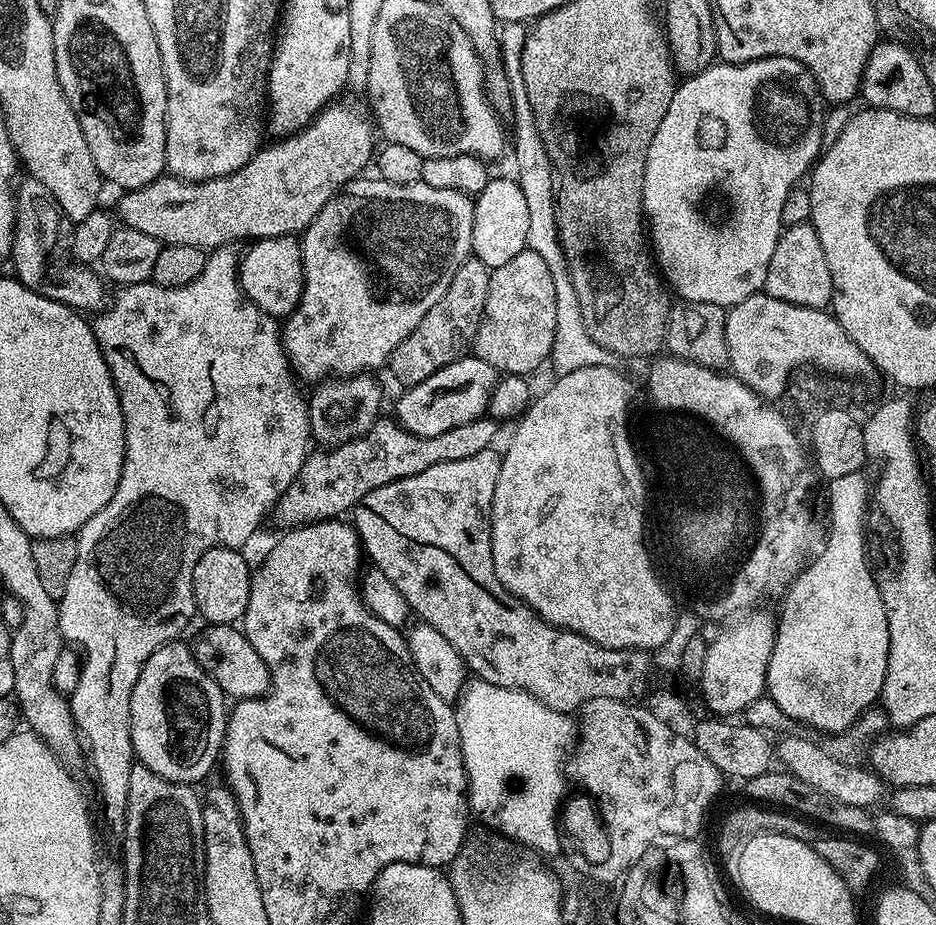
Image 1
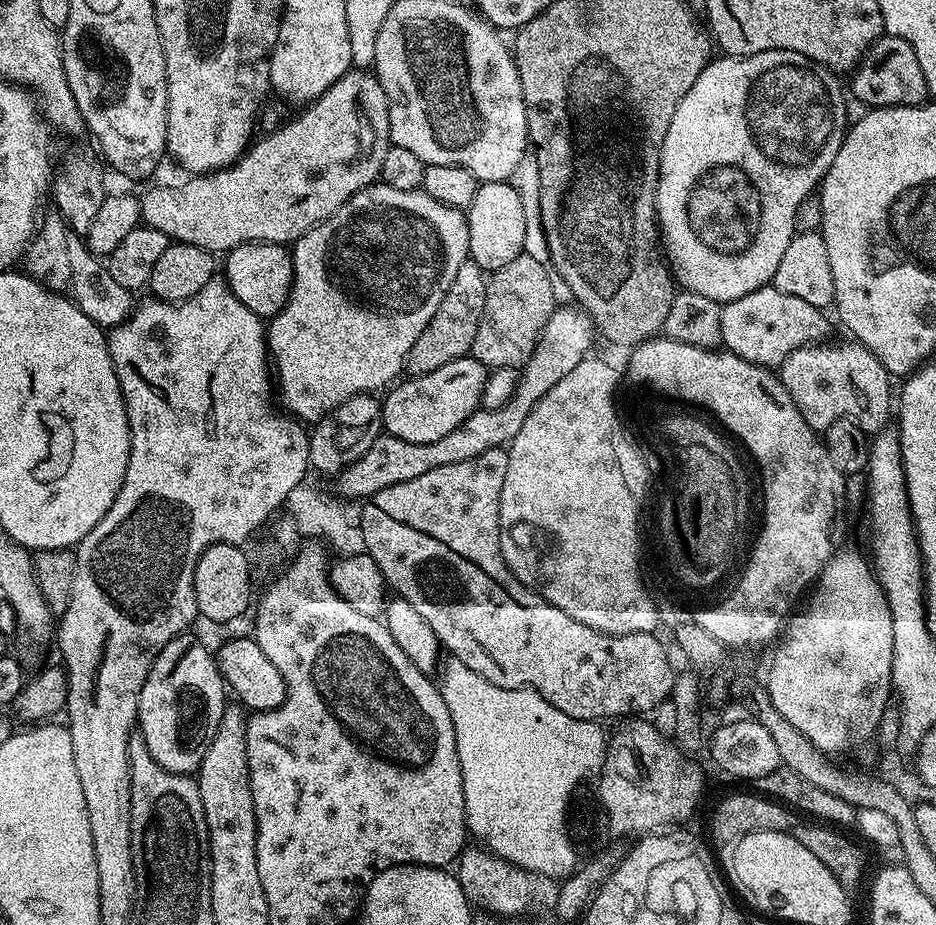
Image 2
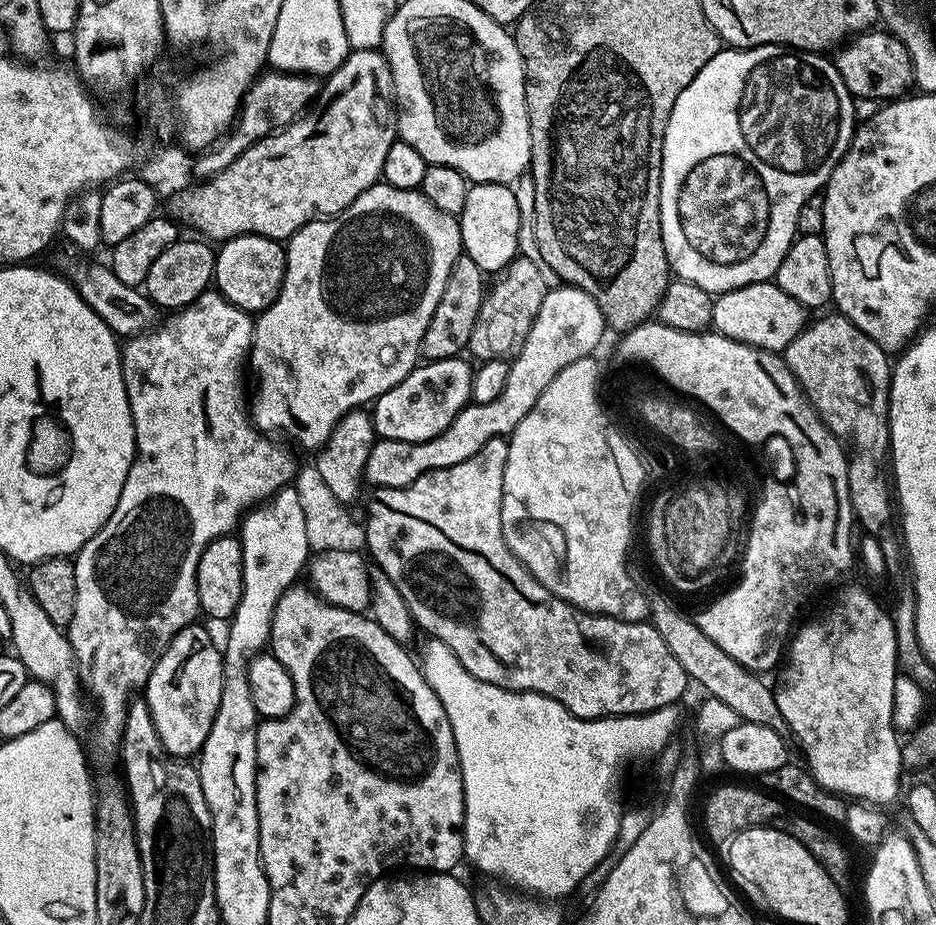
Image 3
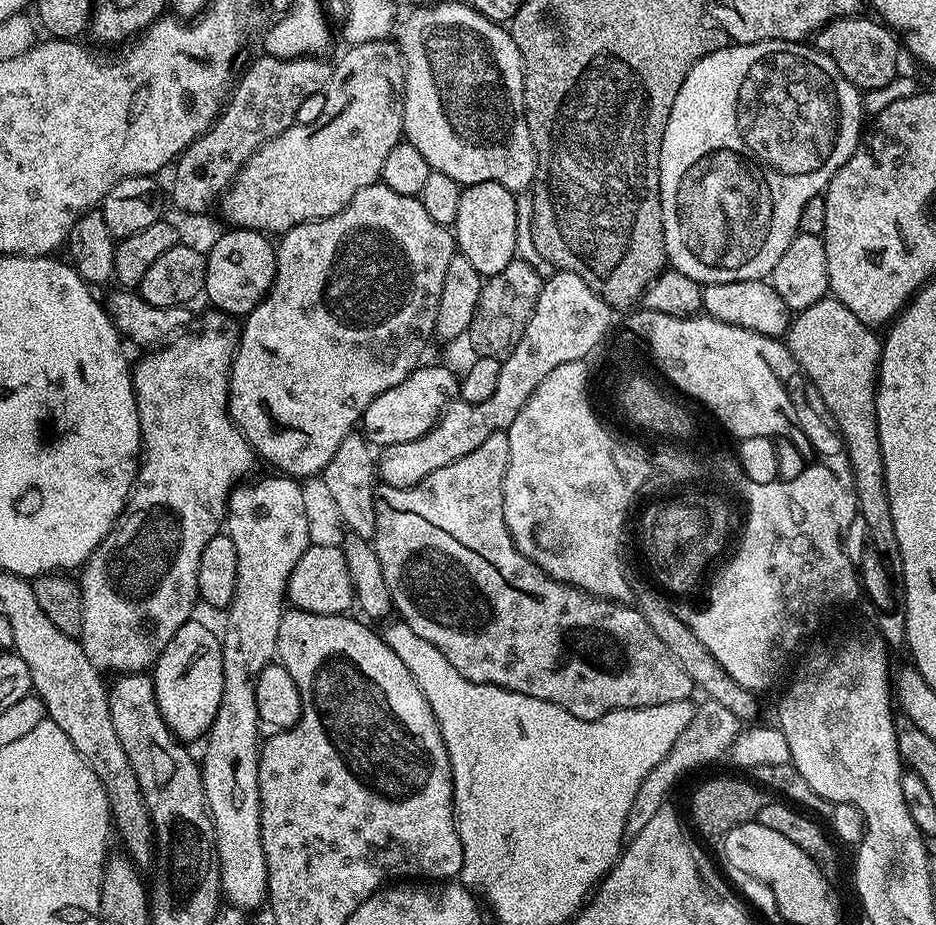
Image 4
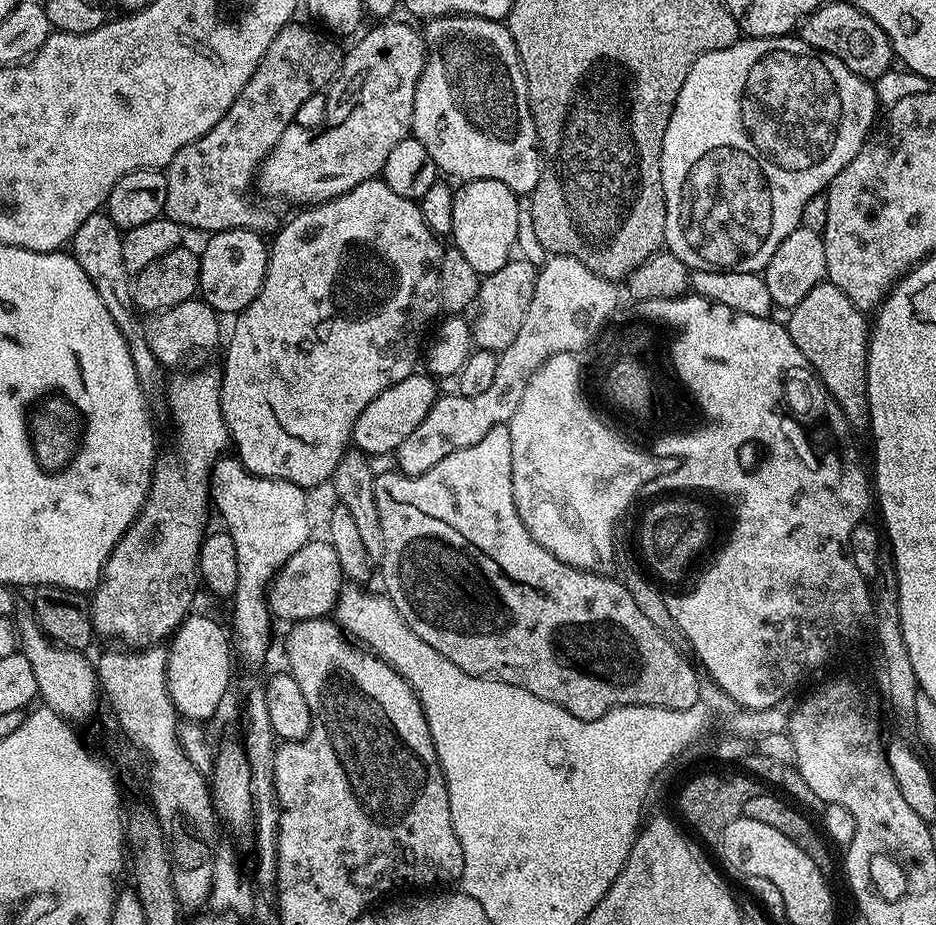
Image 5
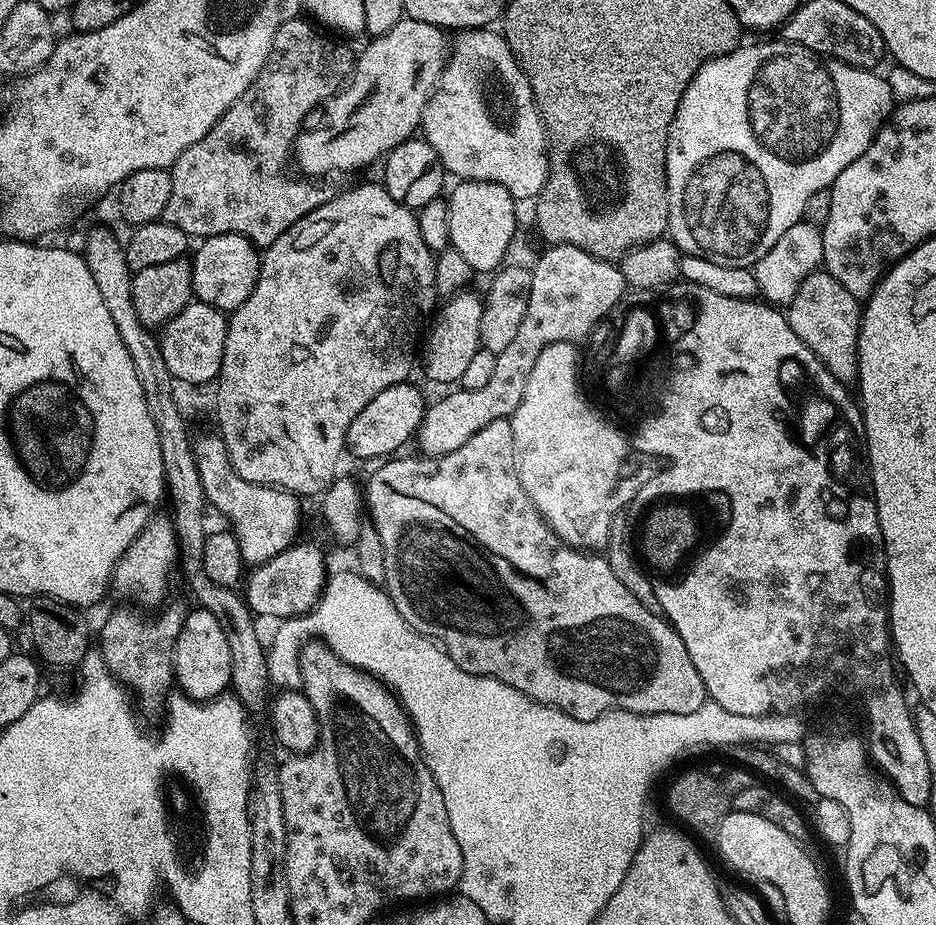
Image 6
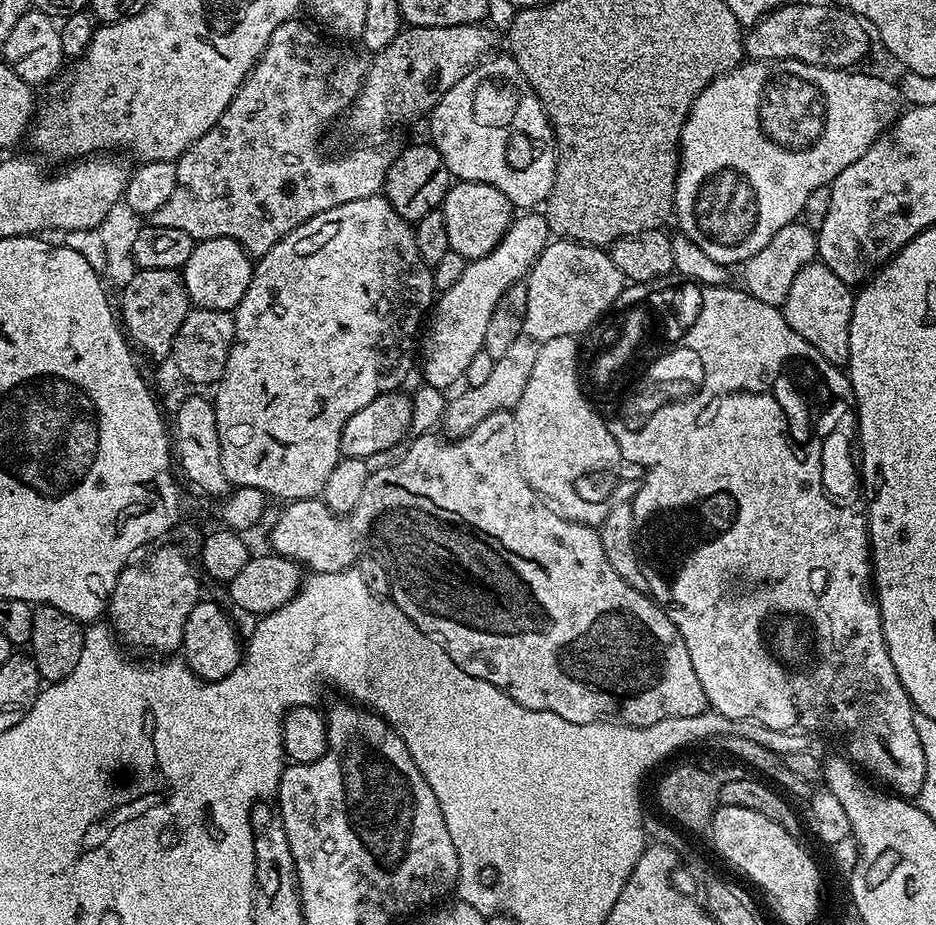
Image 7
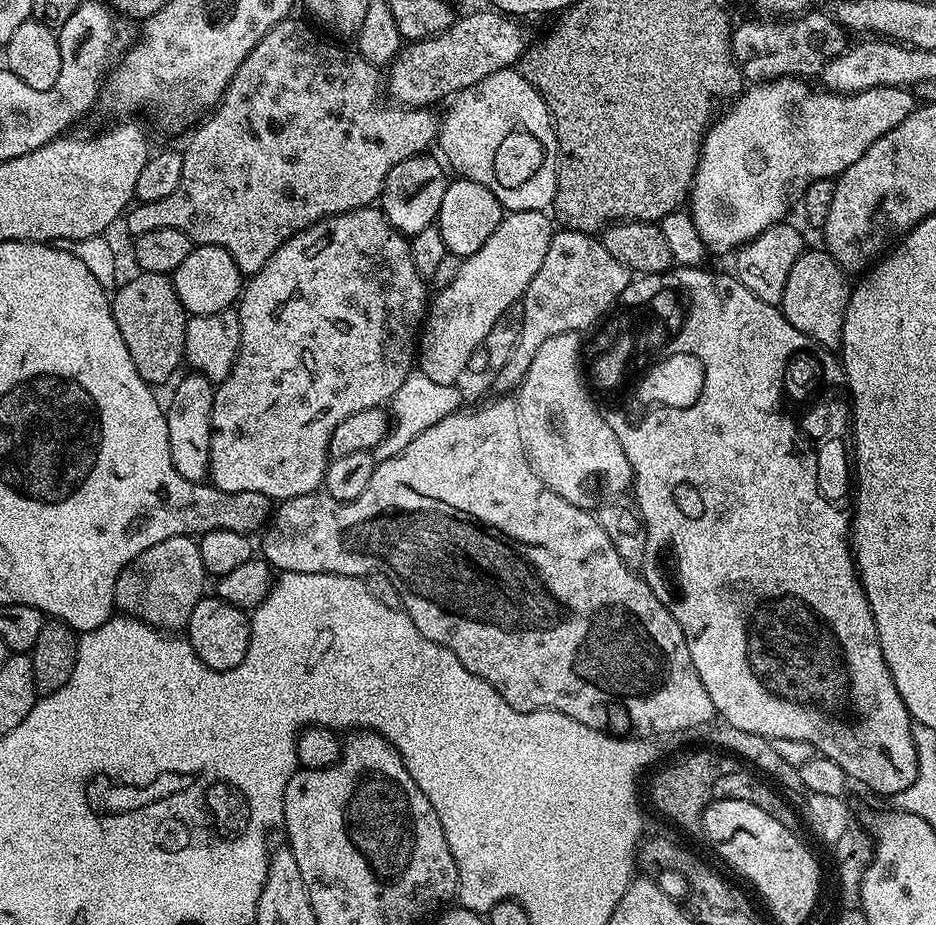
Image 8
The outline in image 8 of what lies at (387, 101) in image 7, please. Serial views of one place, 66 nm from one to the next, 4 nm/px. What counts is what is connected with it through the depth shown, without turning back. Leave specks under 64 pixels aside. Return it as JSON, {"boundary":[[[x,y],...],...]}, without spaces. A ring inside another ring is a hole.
{"boundary":[[[496,10],[487,11],[461,15],[445,32],[405,43],[387,69],[387,95],[401,106],[428,108],[498,70],[513,67],[524,55],[524,32],[513,17]]]}

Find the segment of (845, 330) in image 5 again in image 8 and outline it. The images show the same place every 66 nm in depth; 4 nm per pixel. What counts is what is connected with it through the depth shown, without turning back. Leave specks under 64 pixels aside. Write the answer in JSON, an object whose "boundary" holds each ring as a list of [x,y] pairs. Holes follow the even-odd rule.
{"boundary":[[[805,250],[798,262],[794,262],[778,307],[794,330],[806,334],[809,340],[818,342],[826,349],[836,350],[842,342],[842,326],[850,288],[844,285],[846,274],[840,269],[840,264],[834,262],[826,250],[819,251]]]}

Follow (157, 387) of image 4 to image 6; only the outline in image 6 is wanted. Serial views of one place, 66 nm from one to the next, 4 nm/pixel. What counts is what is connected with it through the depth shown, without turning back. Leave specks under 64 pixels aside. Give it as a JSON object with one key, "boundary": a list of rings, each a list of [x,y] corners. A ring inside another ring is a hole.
{"boundary":[[[157,514],[152,521],[130,542],[112,571],[111,587],[116,588],[120,596],[129,596],[131,603],[156,610],[165,603],[163,596],[168,592],[168,575],[178,564],[178,547],[176,545],[176,527],[167,515]],[[146,604],[146,605],[144,605]],[[152,607],[152,608],[151,608]]]}

